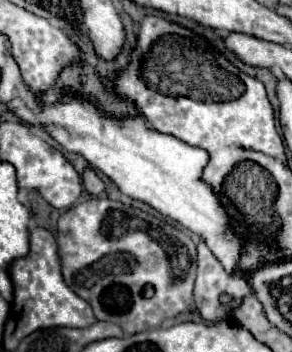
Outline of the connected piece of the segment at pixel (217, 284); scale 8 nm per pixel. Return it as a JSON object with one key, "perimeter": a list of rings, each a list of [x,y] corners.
{"perimeter":[[[199,245],[199,269],[195,281],[195,303],[203,319],[207,321],[221,321],[225,311],[219,303],[219,295],[229,293],[233,297],[251,295],[251,287],[247,285],[243,275],[227,275],[215,255],[205,247]]]}

